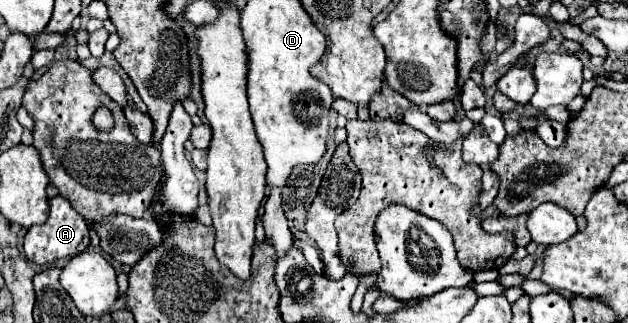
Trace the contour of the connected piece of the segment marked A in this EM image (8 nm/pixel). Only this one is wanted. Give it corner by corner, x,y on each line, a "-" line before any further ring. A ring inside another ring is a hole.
54,197
54,199
50,199
50,217
46,219
46,223
34,225
28,229
28,233
24,237
24,253
26,253
28,261
38,263
38,265
74,257
74,255
80,255
90,245
88,233
90,233
90,227
86,223
86,219
80,217
80,213
76,213
72,209
70,201
64,197

